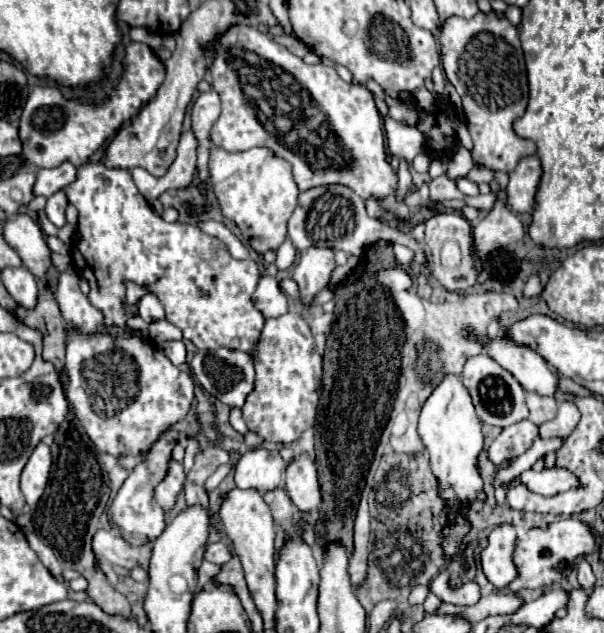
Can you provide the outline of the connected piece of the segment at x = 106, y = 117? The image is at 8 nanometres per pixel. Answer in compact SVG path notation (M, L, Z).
M130 42L126 46L126 54L122 60L122 74L118 78L118 84L114 86L112 96L106 98L102 104L82 102L78 98L68 100L68 98L64 98L64 94L58 88L36 86L28 96L28 102L26 102L22 118L20 118L20 138L24 140L26 164L40 166L40 168L54 168L54 166L70 160L72 164L82 166L110 138L110 134L114 134L124 122L128 122L132 116L136 116L140 112L140 106L146 106L156 96L156 90L160 88L162 82L164 82L164 64L160 62L160 58L152 52L150 46L146 46L142 42Z

